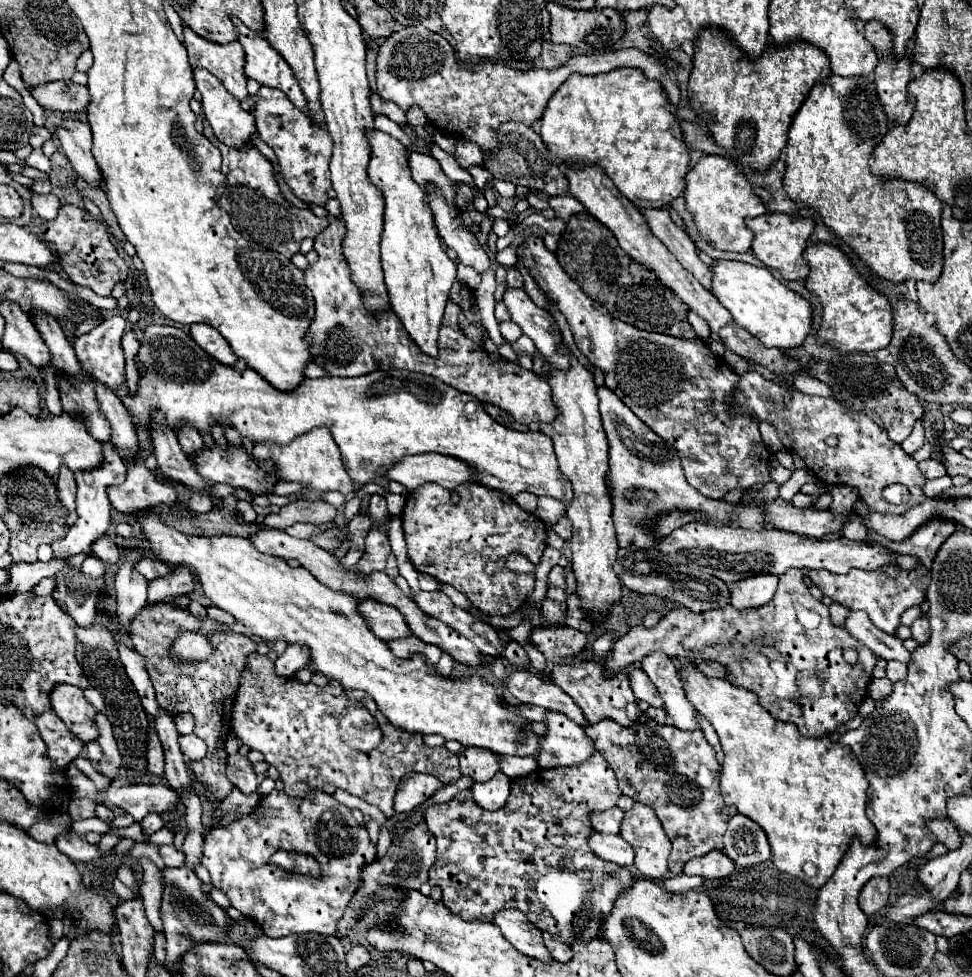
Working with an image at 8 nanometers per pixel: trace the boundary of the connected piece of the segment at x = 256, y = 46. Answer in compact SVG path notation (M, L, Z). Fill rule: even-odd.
M234 17L232 23L238 27L240 43L246 51L246 67L244 67L246 75L258 81L260 85L284 91L298 109L308 111L304 109L306 107L304 93L300 91L300 85L296 83L296 77L292 75L292 69L288 67L288 63L280 59L280 53L272 51L272 47L264 43L264 37L248 29L240 19Z

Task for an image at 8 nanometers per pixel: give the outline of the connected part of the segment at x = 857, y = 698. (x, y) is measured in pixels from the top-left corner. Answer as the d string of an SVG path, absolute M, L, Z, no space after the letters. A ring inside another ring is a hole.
M800 569L780 575L774 599L762 607L738 611L726 605L706 613L692 613L682 607L672 609L656 627L632 627L614 643L612 653L604 661L608 679L642 661L650 651L720 663L726 667L726 679L734 683L734 687L754 691L760 705L774 719L794 723L804 737L830 735L858 713L878 661L868 647L860 647L860 643L848 635L844 625L830 621L828 607L810 595ZM846 647L858 651L856 665L844 661L842 649Z

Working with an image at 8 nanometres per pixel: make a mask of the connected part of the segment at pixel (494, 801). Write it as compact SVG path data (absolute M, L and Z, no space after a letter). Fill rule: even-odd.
M496 773L486 783L474 783L472 785L472 795L474 795L474 801L482 809L498 811L500 807L504 807L506 799L510 795L510 779L502 773Z

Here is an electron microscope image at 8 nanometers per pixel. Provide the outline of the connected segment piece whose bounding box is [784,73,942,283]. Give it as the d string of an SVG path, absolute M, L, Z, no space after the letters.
M828 75L824 81L818 81L812 91L808 93L806 101L802 103L802 107L798 109L790 131L788 131L788 145L786 145L786 171L784 171L784 191L788 193L790 199L794 201L802 201L808 207L816 209L822 215L822 221L838 235L842 237L856 255L860 255L860 259L870 267L870 271L876 271L882 279L892 281L892 283L904 283L906 279L914 279L914 281L936 281L942 273L942 229L940 229L940 213L942 213L942 203L936 199L936 195L932 195L932 191L928 191L928 187L924 187L924 183L908 183L908 181L900 181L900 179L876 179L868 167L868 159L874 151L874 147L880 143L880 139L886 135L888 131L888 123L886 123L886 115L884 115L884 107L880 103L880 97L876 95L876 87L874 87L874 79L868 75L868 79L852 79L852 77L840 77L840 75Z

